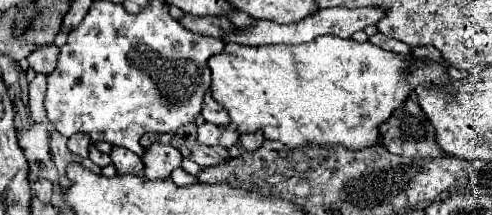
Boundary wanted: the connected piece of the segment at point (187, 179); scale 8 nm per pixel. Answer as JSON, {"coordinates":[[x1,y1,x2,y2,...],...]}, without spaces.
{"coordinates":[[184,168,174,170,174,172,170,174,170,180,172,180,174,184,178,184,178,186,188,186,188,184,196,184,196,182,198,182,198,178,192,176,192,174,188,174]]}

